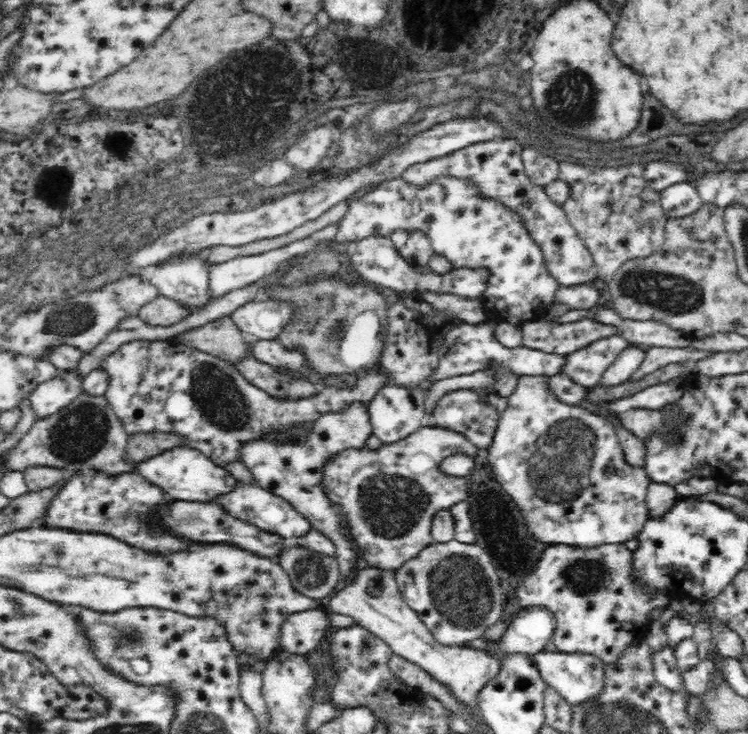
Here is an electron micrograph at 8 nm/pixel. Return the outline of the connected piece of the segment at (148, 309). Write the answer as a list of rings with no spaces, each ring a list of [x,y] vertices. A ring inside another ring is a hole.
[[[157,294],[138,310],[137,316],[150,326],[172,326],[188,318],[195,310],[187,310],[172,299]]]

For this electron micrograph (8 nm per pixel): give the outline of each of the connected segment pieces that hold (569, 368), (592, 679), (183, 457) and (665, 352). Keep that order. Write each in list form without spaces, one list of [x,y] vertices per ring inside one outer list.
[[[622,335],[608,336],[606,338],[596,339],[588,346],[581,349],[576,349],[576,352],[571,352],[565,355],[565,365],[562,373],[567,374],[572,381],[577,385],[592,387],[599,384],[602,380],[604,372],[617,359],[617,356],[625,349],[632,346]]]
[[[547,647],[530,655],[529,660],[536,665],[547,686],[552,687],[564,700],[567,700],[571,707],[574,703],[593,698],[600,691],[601,679],[604,678],[604,663],[597,656],[582,653],[566,654],[564,651]]]
[[[184,447],[172,448],[153,456],[148,460],[139,462],[136,470],[146,475],[154,484],[164,488],[168,496],[178,501],[212,502],[216,497],[226,495],[234,490],[238,481],[228,471],[216,466],[212,459],[204,456],[199,450]]]
[[[691,345],[686,346],[686,348],[662,348],[662,346],[656,348],[656,346],[653,346],[648,348],[648,362],[644,362],[644,366],[640,366],[640,370],[634,371],[629,381],[641,379],[646,374],[650,374],[669,363],[684,363],[689,360],[696,363],[700,359],[713,355],[714,353],[696,350]]]

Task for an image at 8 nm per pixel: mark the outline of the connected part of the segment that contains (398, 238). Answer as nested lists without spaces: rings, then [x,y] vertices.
[[[398,230],[390,234],[390,239],[400,256],[414,266],[428,264],[430,257],[435,253],[424,232]]]

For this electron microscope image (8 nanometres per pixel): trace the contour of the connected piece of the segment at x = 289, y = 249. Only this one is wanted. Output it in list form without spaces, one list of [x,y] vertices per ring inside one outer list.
[[[338,223],[328,224],[321,230],[315,231],[309,237],[294,241],[283,247],[273,249],[262,254],[250,255],[250,256],[237,256],[223,263],[214,263],[210,265],[210,277],[209,280],[209,290],[212,294],[212,298],[218,298],[218,296],[224,296],[228,294],[231,290],[236,290],[237,288],[244,288],[260,280],[264,276],[275,273],[276,268],[284,262],[284,260],[290,260],[294,256],[302,256],[306,252],[310,252],[318,242],[333,242],[334,236],[338,232]]]

